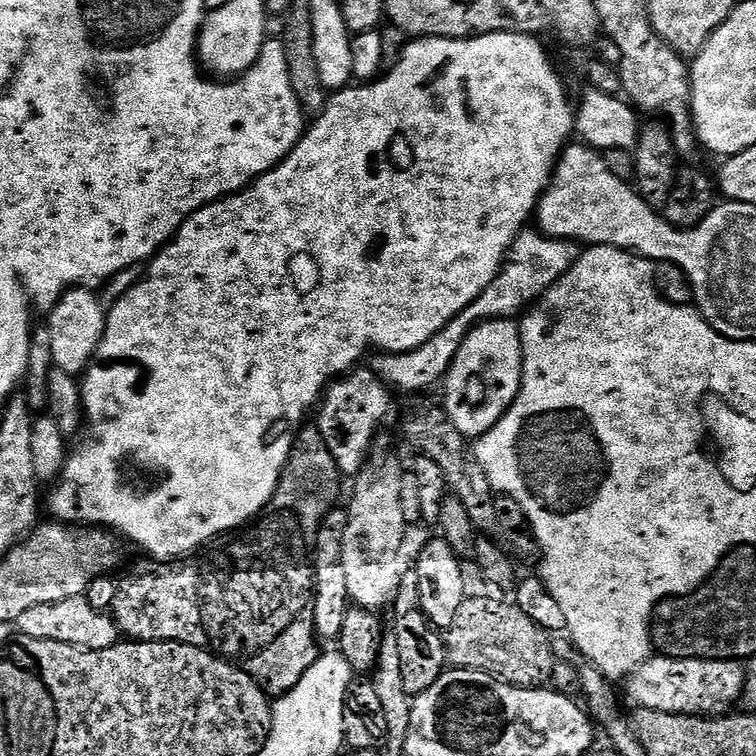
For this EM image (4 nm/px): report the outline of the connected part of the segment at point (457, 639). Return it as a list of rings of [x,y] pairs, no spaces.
[[[492,596],[466,599],[454,624],[446,631],[448,664],[475,672],[489,672],[516,688],[542,688],[550,681],[558,661],[549,633],[539,628],[514,602],[495,600]]]

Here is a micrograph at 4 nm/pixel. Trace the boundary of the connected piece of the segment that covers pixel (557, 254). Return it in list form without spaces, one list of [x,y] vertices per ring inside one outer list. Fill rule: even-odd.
[[[539,230],[528,231],[521,231],[512,243],[510,259],[500,269],[492,285],[469,308],[462,310],[462,314],[454,317],[428,344],[423,344],[417,352],[393,352],[375,357],[377,360],[370,364],[370,368],[389,389],[402,388],[406,392],[424,392],[436,383],[437,387],[447,377],[453,362],[460,355],[462,342],[477,324],[489,318],[511,320],[519,317],[522,310],[537,303],[540,297],[558,282],[558,278],[562,278],[571,270],[581,253],[581,249],[573,241],[554,240]]]

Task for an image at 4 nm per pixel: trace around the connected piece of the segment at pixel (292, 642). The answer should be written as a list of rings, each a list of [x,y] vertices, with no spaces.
[[[301,427],[267,511],[255,523],[231,538],[213,543],[207,550],[201,551],[195,558],[185,559],[183,563],[144,558],[141,564],[133,566],[129,576],[119,577],[119,600],[115,603],[114,619],[129,641],[178,642],[231,658],[236,667],[250,674],[250,678],[254,678],[254,682],[258,682],[270,698],[284,696],[302,682],[302,676],[310,670],[310,666],[314,666],[318,655],[316,574],[313,568],[316,536],[328,513],[341,503],[342,482],[338,464],[334,462],[334,455],[330,454],[320,429],[308,427]]]

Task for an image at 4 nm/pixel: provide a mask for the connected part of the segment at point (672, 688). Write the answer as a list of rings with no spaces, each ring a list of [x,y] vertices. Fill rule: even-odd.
[[[655,655],[627,677],[628,696],[636,708],[658,710],[662,714],[719,717],[744,695],[746,668],[739,660],[699,660]]]

